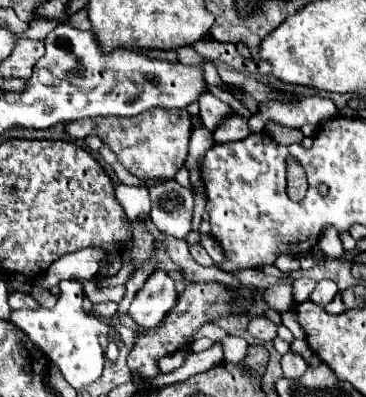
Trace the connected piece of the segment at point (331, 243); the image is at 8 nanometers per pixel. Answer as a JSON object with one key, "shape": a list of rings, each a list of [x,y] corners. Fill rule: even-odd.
{"shape":[[[328,226],[324,230],[324,234],[320,236],[320,242],[318,242],[318,248],[330,256],[330,258],[338,258],[344,254],[344,248],[342,248],[342,242],[340,242],[340,236],[338,236],[338,230]]]}

